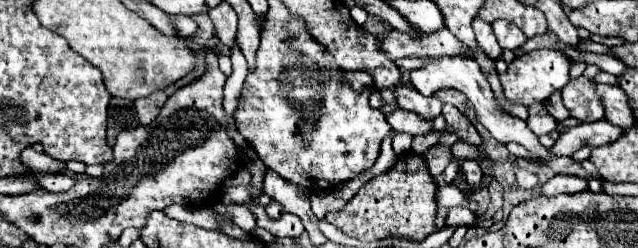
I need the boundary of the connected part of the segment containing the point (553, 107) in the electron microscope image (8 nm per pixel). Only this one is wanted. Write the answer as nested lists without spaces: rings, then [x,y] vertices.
[[[556,91],[554,95],[552,95],[552,99],[548,99],[546,101],[546,109],[548,109],[548,113],[554,117],[554,119],[566,119],[566,117],[570,117],[568,115],[568,111],[566,111],[566,107],[562,105],[562,97],[560,97],[560,91]]]

